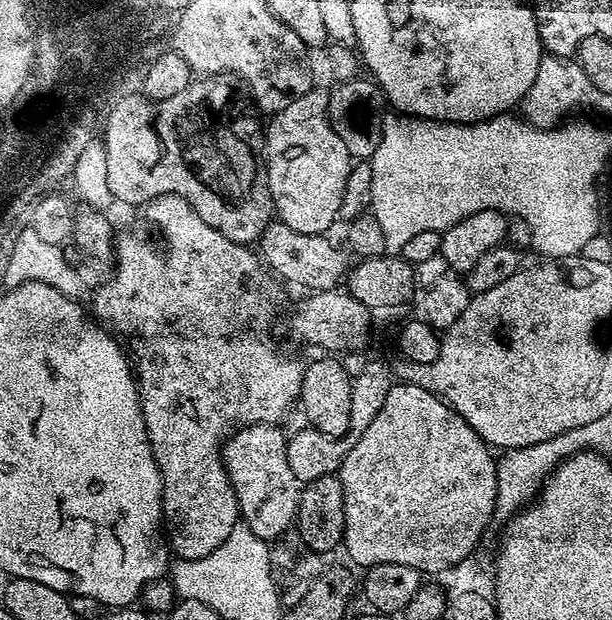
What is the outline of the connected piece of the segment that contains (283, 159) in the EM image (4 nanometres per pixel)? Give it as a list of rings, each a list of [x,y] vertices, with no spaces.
[[[314,88],[299,100],[287,104],[280,114],[268,119],[263,130],[263,161],[269,191],[273,197],[273,208],[276,217],[287,223],[295,232],[308,234],[325,234],[332,222],[338,221],[339,204],[343,204],[343,188],[347,188],[347,176],[351,159],[347,153],[347,144],[336,138],[335,128],[329,123],[329,90]]]

